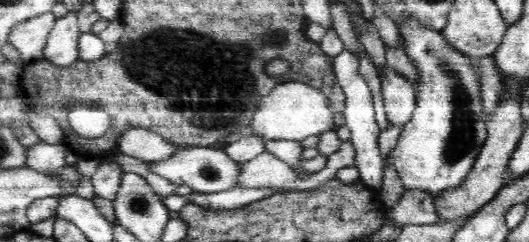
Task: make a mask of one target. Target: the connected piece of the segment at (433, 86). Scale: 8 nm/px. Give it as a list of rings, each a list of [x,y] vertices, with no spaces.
[[[406,17],[405,19],[402,19],[401,23],[397,24],[397,27],[401,37],[403,38],[403,44],[405,44],[405,52],[418,71],[419,81],[417,82],[418,94],[416,97],[416,104],[414,112],[412,113],[412,118],[410,118],[406,124],[403,124],[401,136],[396,143],[396,146],[392,150],[393,163],[396,167],[396,171],[402,182],[404,190],[414,191],[416,189],[420,189],[422,191],[428,191],[428,193],[432,195],[432,198],[434,198],[436,195],[439,196],[439,192],[458,186],[466,178],[466,175],[474,166],[474,161],[476,160],[478,153],[481,151],[482,145],[486,141],[487,124],[484,120],[482,99],[480,99],[480,73],[478,73],[478,67],[472,63],[474,58],[454,49],[454,47],[452,47],[452,45],[450,45],[450,43],[448,43],[448,41],[442,37],[442,33],[440,33],[439,30],[428,29],[428,27],[420,25],[420,21],[418,21],[418,19],[414,19],[414,17]]]

